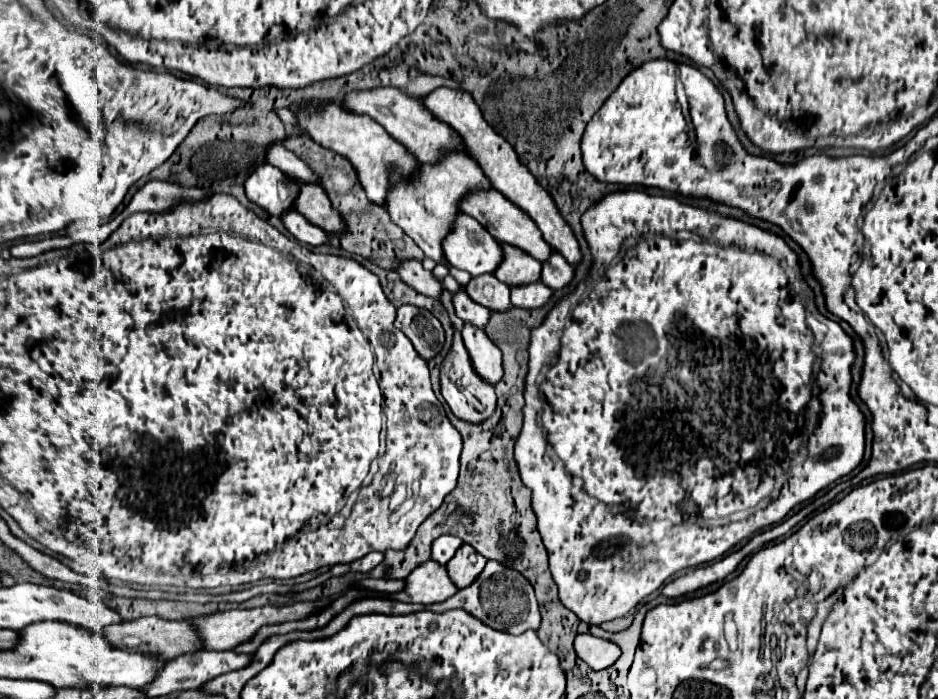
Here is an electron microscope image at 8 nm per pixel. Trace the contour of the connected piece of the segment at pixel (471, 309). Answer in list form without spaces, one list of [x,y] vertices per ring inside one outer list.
[[[461,292],[461,294],[453,294],[453,304],[455,304],[455,312],[457,312],[457,316],[459,316],[463,322],[473,324],[475,328],[481,328],[481,330],[483,330],[485,324],[489,322],[491,312],[489,312],[485,306],[475,304],[465,292]]]

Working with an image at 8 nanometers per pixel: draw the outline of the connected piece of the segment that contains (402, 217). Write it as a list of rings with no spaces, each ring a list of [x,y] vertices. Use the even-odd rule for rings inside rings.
[[[455,152],[441,158],[441,164],[421,164],[421,172],[417,180],[411,180],[411,184],[397,184],[389,194],[387,212],[391,214],[393,222],[401,226],[405,234],[415,240],[417,246],[421,246],[427,258],[435,260],[435,264],[445,264],[441,242],[453,230],[455,218],[461,214],[461,200],[469,192],[485,192],[489,188],[489,178],[485,176],[485,172],[481,172],[481,166],[475,160],[469,160],[469,156]]]

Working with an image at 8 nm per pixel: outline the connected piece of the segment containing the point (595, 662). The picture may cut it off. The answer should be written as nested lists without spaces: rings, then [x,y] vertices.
[[[579,634],[575,638],[575,652],[591,670],[605,670],[621,656],[621,648],[615,642],[595,638],[591,634]]]

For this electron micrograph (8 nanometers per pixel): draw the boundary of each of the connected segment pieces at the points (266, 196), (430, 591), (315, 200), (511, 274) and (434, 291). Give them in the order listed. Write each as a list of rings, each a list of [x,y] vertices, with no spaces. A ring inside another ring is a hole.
[[[263,164],[255,168],[249,180],[245,182],[245,192],[251,202],[259,204],[271,216],[281,218],[285,212],[293,210],[293,200],[291,198],[283,200],[279,194],[281,184],[289,184],[289,178],[279,168]]]
[[[429,560],[421,566],[417,566],[407,576],[405,592],[391,594],[387,598],[403,600],[403,602],[419,602],[419,604],[427,606],[427,604],[435,604],[435,602],[445,602],[457,590],[459,588],[449,580],[445,566],[437,564],[435,560]]]
[[[301,184],[301,192],[295,200],[295,210],[303,214],[311,224],[323,228],[327,234],[345,232],[345,220],[341,214],[331,206],[331,200],[325,196],[321,186],[315,184]]]
[[[509,244],[503,246],[503,252],[505,252],[505,258],[495,272],[495,276],[503,284],[513,288],[513,286],[525,286],[541,280],[541,262],[537,262],[529,254]]]
[[[405,260],[399,268],[397,274],[401,276],[401,280],[405,284],[409,284],[411,288],[415,288],[419,294],[431,296],[435,300],[441,298],[443,292],[443,282],[437,280],[431,272],[427,272],[417,260]]]

